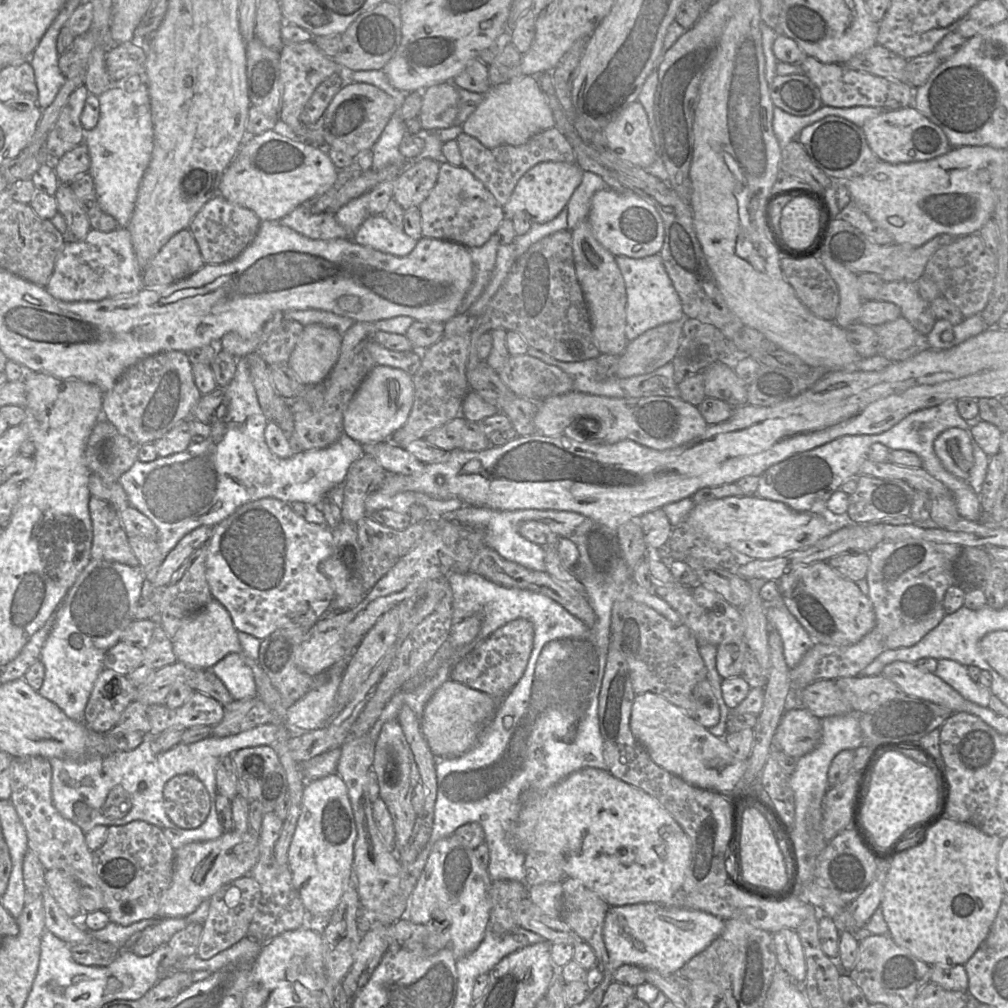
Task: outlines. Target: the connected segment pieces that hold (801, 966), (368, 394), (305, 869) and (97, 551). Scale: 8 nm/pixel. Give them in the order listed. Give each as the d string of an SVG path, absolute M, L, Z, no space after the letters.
M784 928L772 935L778 965L799 985L806 979L806 958L796 930Z
M375 365L358 387L344 413L343 432L361 445L385 442L406 423L413 400L411 376L397 368Z
M337 773L307 781L303 790L301 810L287 851L292 884L298 892L307 914L307 925L321 933L339 903L349 883L352 882L353 846L356 839L353 811L347 788Z
M91 495L89 513L93 532L91 559L138 566L139 562L128 544L128 536L122 528L118 511L110 503Z

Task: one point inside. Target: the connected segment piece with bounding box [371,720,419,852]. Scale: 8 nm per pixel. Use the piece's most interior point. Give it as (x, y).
(395, 770)

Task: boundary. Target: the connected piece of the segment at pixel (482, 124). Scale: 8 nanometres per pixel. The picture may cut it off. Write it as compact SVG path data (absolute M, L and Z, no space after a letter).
M521 76L491 87L483 95L476 110L461 125L462 132L475 139L483 149L493 149L500 146L523 145L532 136L554 128L552 112L535 77Z

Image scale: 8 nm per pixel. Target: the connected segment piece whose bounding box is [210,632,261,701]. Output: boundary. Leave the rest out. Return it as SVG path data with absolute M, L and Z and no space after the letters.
M237 632L237 638L240 651L229 653L210 668L235 701L257 695L252 666L258 662L261 641L243 632Z

